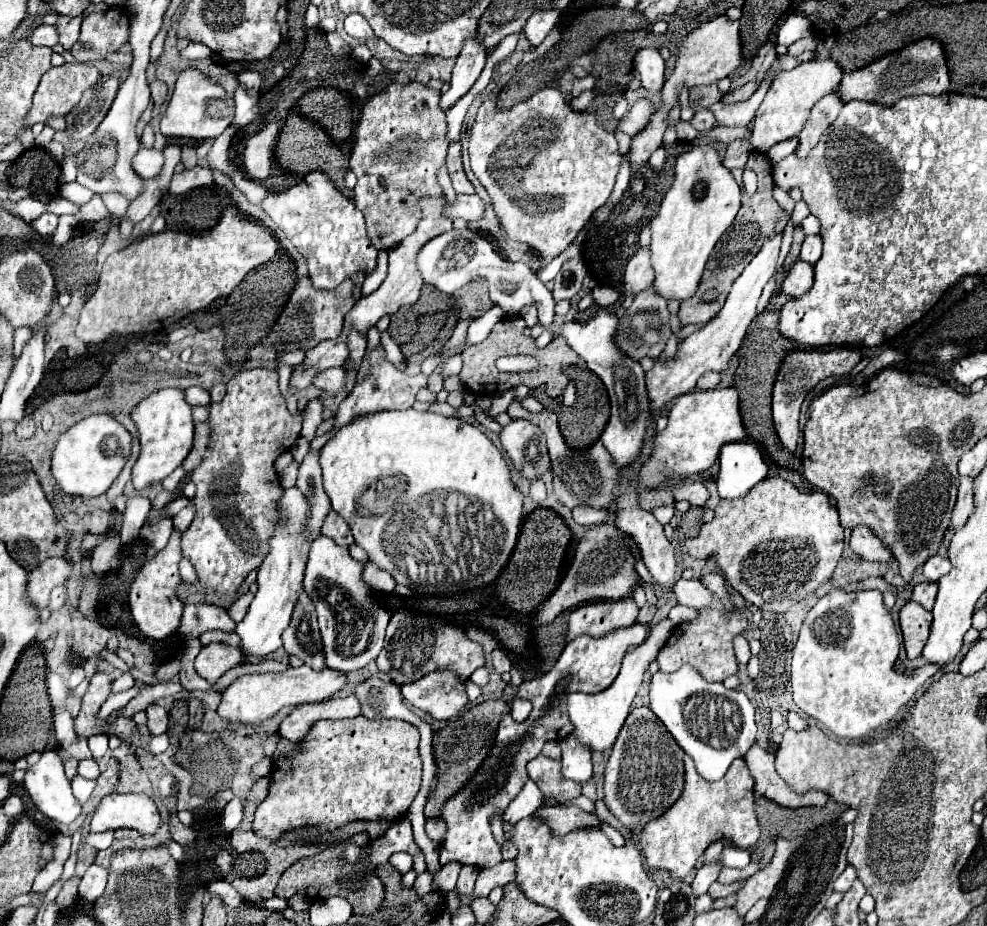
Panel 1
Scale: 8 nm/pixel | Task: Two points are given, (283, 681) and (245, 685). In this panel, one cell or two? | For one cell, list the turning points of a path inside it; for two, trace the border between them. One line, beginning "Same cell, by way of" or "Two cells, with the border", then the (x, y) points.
Same cell, by way of (264, 685)

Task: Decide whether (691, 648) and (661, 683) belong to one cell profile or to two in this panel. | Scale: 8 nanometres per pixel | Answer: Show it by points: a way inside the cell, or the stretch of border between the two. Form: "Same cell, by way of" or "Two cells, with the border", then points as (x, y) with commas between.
Two cells, with the border (659, 671), (675, 672), (683, 665), (691, 664), (694, 668), (698, 669), (698, 672), (702, 673), (706, 680), (710, 682), (723, 682)

